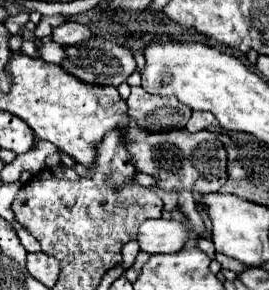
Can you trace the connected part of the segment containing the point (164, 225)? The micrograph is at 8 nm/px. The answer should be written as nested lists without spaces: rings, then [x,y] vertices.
[[[147,220],[141,224],[135,240],[139,242],[139,250],[147,254],[173,254],[179,252],[189,238],[187,226],[177,220]]]

